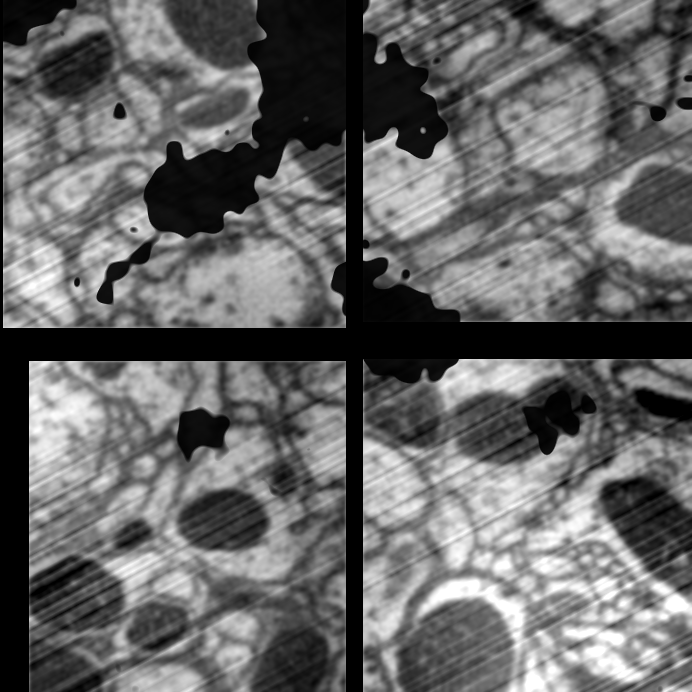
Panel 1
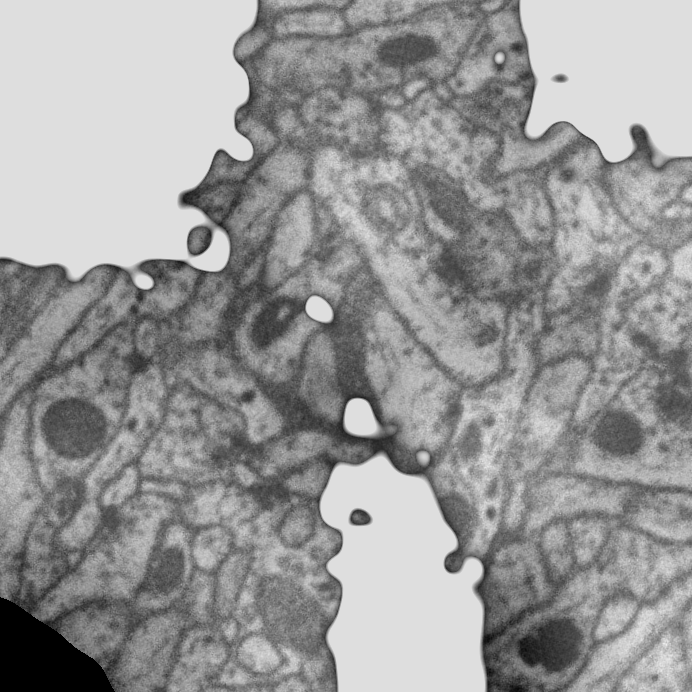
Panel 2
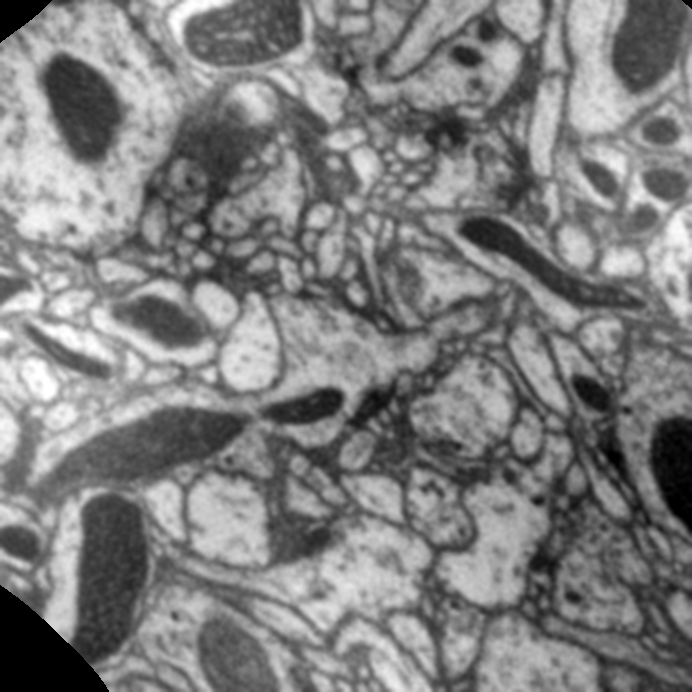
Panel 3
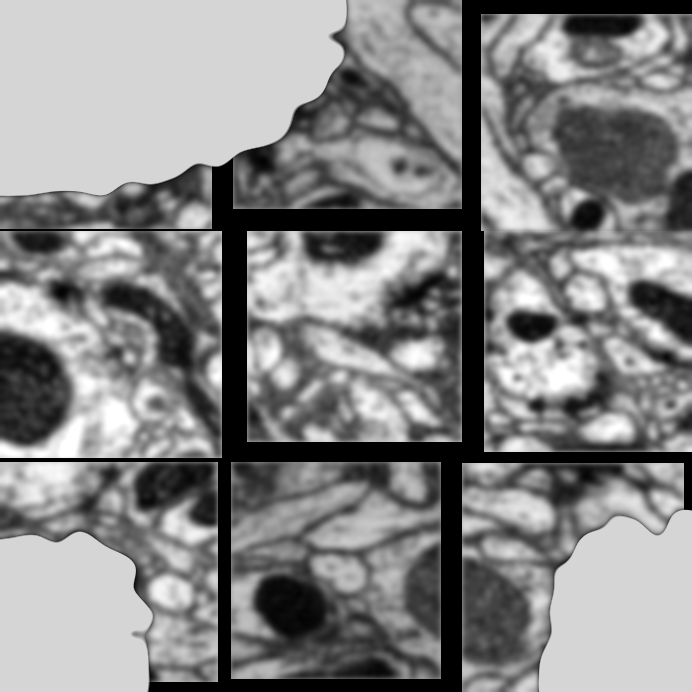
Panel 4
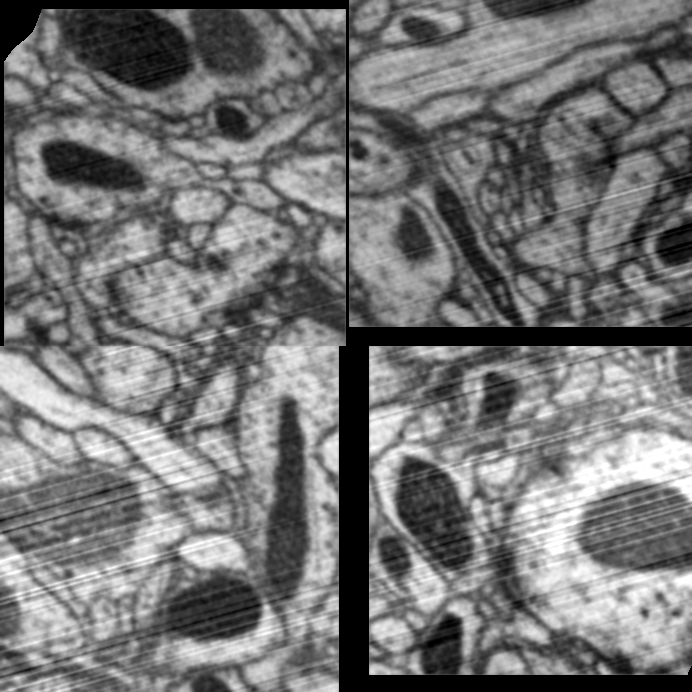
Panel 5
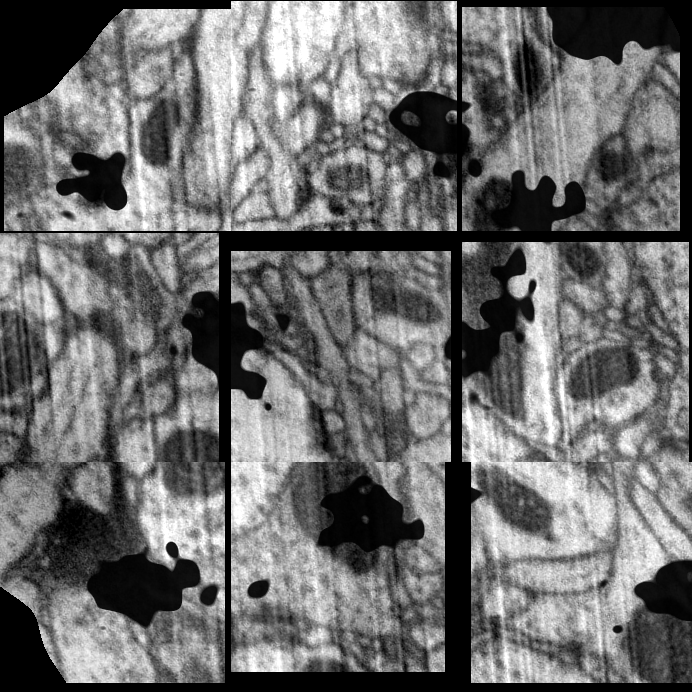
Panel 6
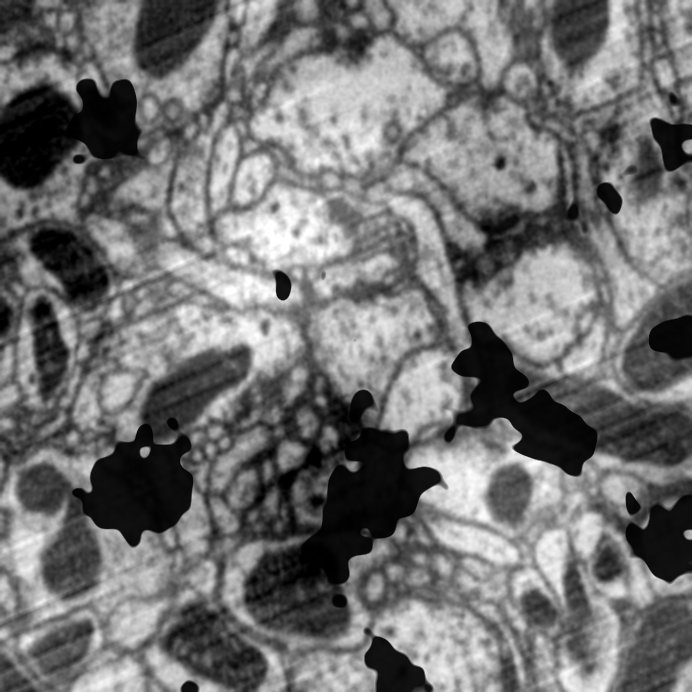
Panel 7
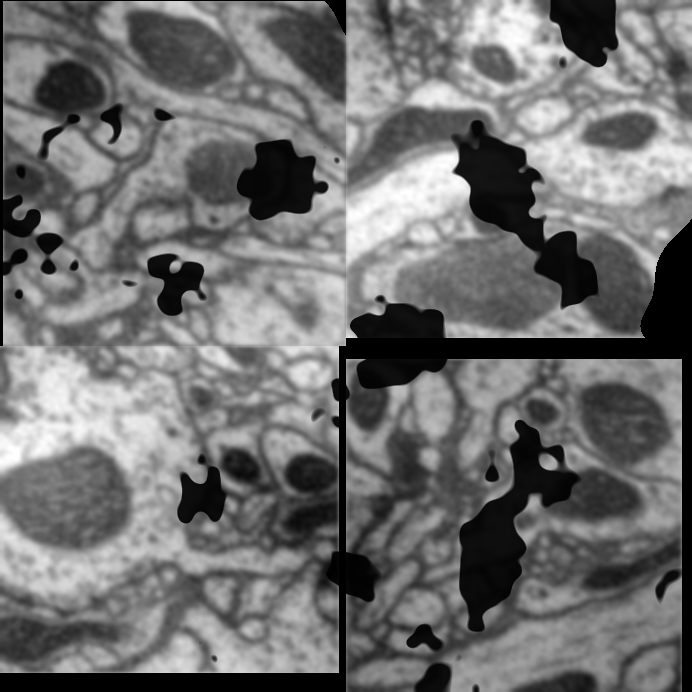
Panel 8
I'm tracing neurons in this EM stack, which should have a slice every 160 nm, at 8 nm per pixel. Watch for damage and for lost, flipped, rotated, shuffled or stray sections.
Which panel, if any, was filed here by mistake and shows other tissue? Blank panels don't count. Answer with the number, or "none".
2

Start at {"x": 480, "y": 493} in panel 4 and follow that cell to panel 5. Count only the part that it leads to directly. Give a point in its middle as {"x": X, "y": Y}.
{"x": 66, "y": 369}

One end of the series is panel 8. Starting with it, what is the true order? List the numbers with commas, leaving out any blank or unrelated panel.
8, 4, 5, 3, 7, 1, 6

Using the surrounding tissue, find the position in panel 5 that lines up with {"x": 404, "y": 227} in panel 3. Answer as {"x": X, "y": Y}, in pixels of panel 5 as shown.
{"x": 450, "y": 243}

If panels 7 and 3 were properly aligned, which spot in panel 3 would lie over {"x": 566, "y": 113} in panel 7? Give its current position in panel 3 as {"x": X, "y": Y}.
{"x": 339, "y": 666}

